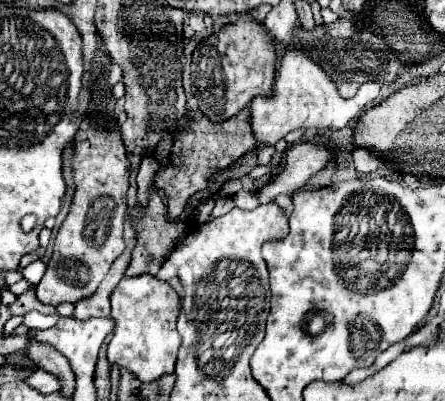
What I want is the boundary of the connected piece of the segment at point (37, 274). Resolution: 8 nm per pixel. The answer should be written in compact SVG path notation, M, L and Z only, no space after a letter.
M36 260L36 262L32 262L30 266L26 266L26 268L22 270L22 276L24 276L32 286L36 286L38 280L44 276L44 272L46 272L46 264L44 264L42 260Z

